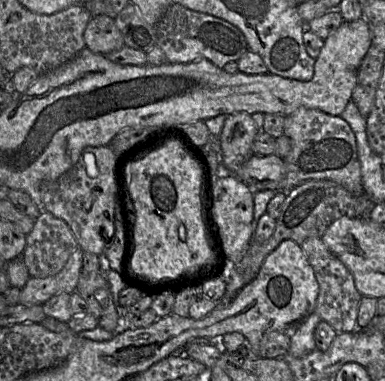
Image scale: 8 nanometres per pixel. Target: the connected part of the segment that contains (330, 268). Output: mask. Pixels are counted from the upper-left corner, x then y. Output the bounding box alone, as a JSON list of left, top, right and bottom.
[301,237,361,333]

